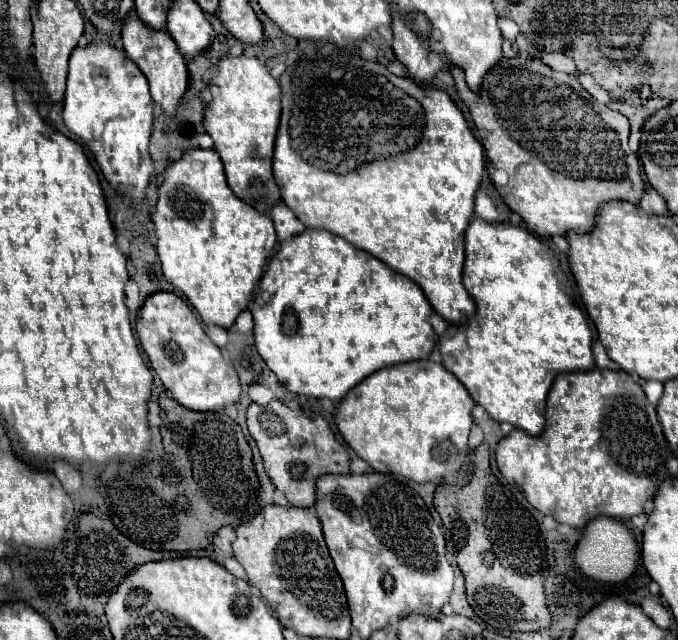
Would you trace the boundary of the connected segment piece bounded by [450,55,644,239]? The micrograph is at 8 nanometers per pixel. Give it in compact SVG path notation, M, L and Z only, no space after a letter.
M502 57L484 77L480 93L468 89L464 73L450 69L460 99L468 105L476 123L480 141L486 149L486 169L504 203L518 213L530 231L546 239L566 235L568 231L586 233L594 225L596 211L610 199L638 203L644 183L638 171L638 157L628 147L630 123L620 113L596 101L578 79L568 73L558 73L538 57Z

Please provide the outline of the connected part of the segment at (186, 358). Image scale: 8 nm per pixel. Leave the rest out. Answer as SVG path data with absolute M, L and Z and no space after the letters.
M156 291L148 295L136 319L136 333L152 369L180 405L192 411L218 411L240 399L242 387L234 367L224 361L192 309L176 293Z

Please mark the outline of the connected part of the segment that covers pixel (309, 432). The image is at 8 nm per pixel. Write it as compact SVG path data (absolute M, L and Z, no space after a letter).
M272 399L266 405L250 403L248 413L248 431L258 445L262 455L264 469L276 489L280 489L290 505L294 507L312 507L316 501L316 479L326 473L350 473L350 457L346 449L336 441L328 423L320 415L306 415L302 409L290 409L278 399Z

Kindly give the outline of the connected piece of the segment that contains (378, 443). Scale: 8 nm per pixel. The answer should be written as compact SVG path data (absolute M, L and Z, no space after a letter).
M424 359L392 365L372 373L372 377L366 377L360 385L356 385L356 389L352 389L352 393L348 393L348 397L344 397L344 401L336 405L334 421L344 441L374 471L402 475L416 483L428 483L440 481L446 473L462 467L462 455L468 453L466 445L472 429L472 407L474 401L466 387L440 363Z

